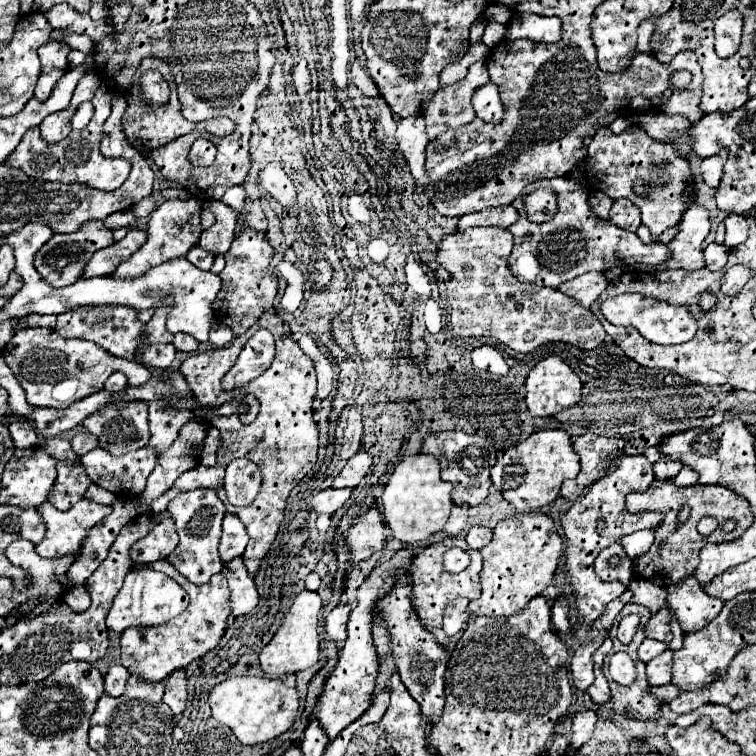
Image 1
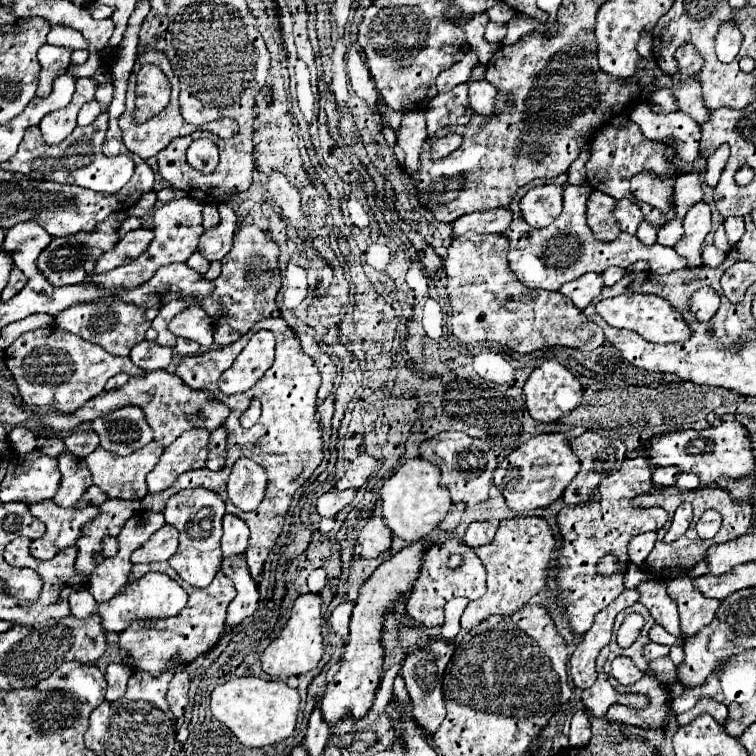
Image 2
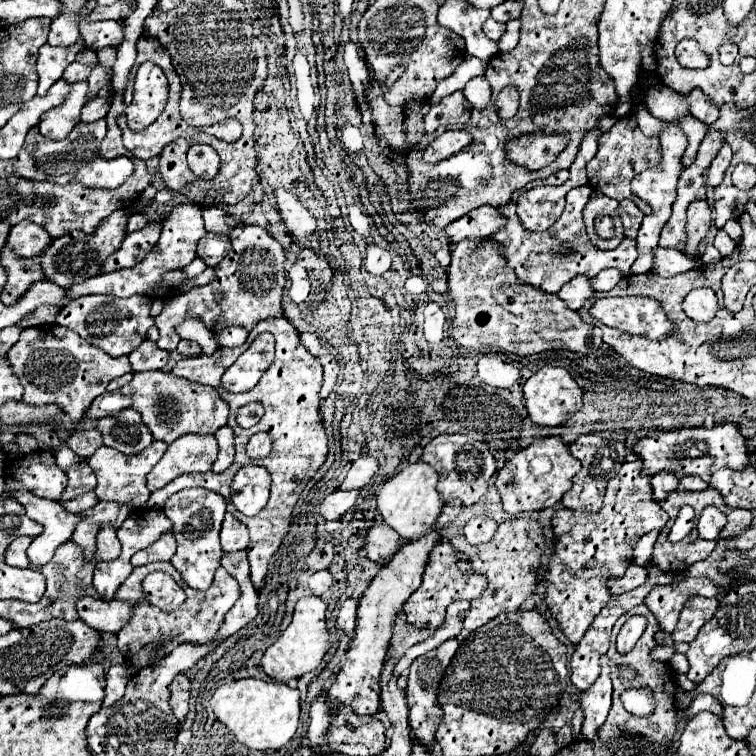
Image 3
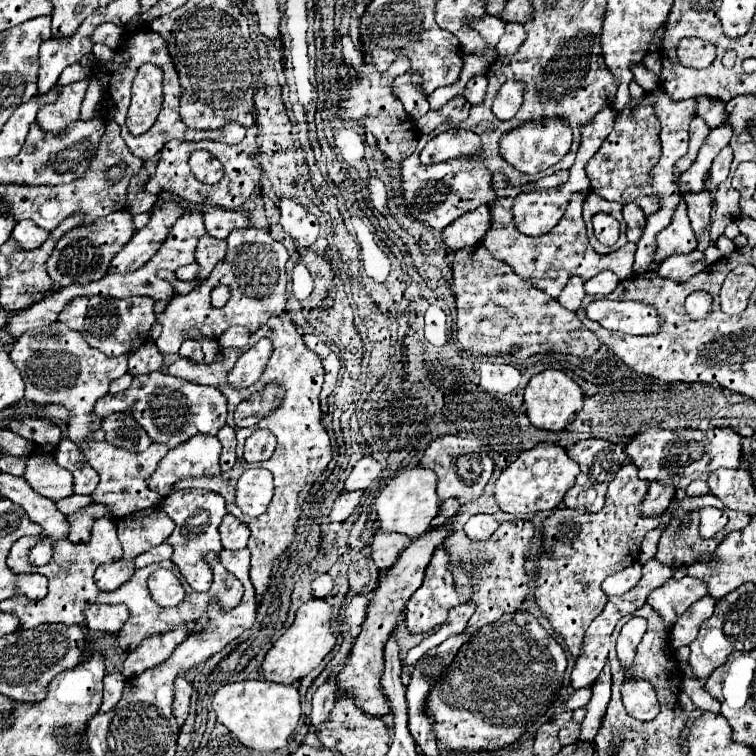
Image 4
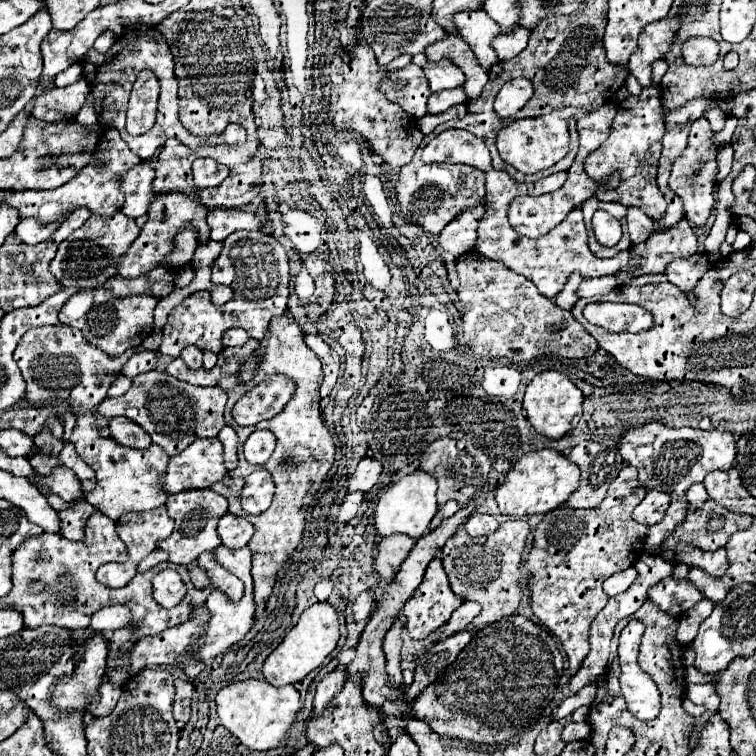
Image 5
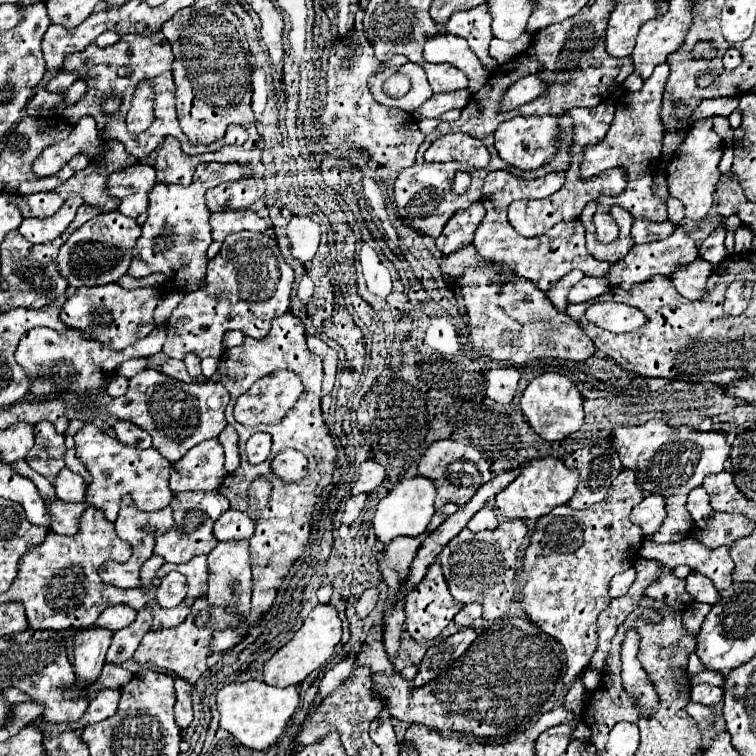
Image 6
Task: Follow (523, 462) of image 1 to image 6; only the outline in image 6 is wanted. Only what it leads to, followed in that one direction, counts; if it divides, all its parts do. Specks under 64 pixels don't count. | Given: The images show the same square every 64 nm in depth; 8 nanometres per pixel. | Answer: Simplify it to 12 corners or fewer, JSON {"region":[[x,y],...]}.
{"region":[[532,460],[496,494],[506,518],[538,520],[578,486],[562,460]]}

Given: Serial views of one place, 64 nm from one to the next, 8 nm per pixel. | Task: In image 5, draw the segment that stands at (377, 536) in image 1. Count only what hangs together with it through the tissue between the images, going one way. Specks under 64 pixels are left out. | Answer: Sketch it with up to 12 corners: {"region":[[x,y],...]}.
{"region":[[382,538],[376,572],[392,582],[408,558],[414,538]]}

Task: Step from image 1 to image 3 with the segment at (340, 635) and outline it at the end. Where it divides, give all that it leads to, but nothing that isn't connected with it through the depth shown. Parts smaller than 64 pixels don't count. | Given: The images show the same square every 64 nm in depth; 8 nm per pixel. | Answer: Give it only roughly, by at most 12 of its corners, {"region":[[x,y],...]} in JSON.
{"region":[[350,598],[338,610],[336,626],[346,634],[356,628],[360,600]]}

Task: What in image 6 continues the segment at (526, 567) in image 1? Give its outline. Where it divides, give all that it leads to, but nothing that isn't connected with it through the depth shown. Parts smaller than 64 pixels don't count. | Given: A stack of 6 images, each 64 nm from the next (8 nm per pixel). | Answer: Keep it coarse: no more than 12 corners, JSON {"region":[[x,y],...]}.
{"region":[[522,520],[464,528],[442,550],[454,600],[498,620],[516,602]]}

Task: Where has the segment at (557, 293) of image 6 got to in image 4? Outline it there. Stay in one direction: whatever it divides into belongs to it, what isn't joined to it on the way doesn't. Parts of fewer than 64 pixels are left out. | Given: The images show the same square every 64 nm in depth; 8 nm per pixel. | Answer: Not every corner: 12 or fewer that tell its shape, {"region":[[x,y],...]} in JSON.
{"region":[[572,276],[558,302],[576,312],[582,304],[584,280]]}

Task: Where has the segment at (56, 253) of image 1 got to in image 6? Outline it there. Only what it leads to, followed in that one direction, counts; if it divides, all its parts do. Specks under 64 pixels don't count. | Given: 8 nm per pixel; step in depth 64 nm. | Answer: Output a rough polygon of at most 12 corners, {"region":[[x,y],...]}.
{"region":[[118,210],[82,224],[60,248],[72,288],[116,282],[140,238]]}

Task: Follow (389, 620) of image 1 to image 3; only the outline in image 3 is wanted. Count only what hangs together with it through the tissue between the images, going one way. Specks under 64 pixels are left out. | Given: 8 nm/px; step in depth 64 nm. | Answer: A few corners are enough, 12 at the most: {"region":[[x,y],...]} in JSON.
{"region":[[460,642],[414,660],[406,698],[412,736],[428,750],[442,710],[438,684]]}

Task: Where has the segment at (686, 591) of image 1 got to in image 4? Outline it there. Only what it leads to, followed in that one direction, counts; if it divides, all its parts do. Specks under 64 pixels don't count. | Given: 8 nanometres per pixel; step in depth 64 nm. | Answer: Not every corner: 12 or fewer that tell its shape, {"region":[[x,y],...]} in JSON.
{"region":[[704,596],[678,618],[672,646],[688,646],[712,616],[714,598]]}

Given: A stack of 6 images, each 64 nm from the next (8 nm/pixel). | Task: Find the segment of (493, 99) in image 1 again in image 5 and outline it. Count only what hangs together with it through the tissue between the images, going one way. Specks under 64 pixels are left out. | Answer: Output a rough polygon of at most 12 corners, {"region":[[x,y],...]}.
{"region":[[460,34],[426,48],[428,62],[448,58],[468,78],[468,98],[476,98],[488,74]]}

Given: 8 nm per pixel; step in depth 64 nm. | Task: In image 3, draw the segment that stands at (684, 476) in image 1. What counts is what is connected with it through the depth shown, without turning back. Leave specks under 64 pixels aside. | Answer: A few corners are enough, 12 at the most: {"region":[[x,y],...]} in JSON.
{"region":[[682,478],[678,488],[706,490],[708,484],[700,478]]}

